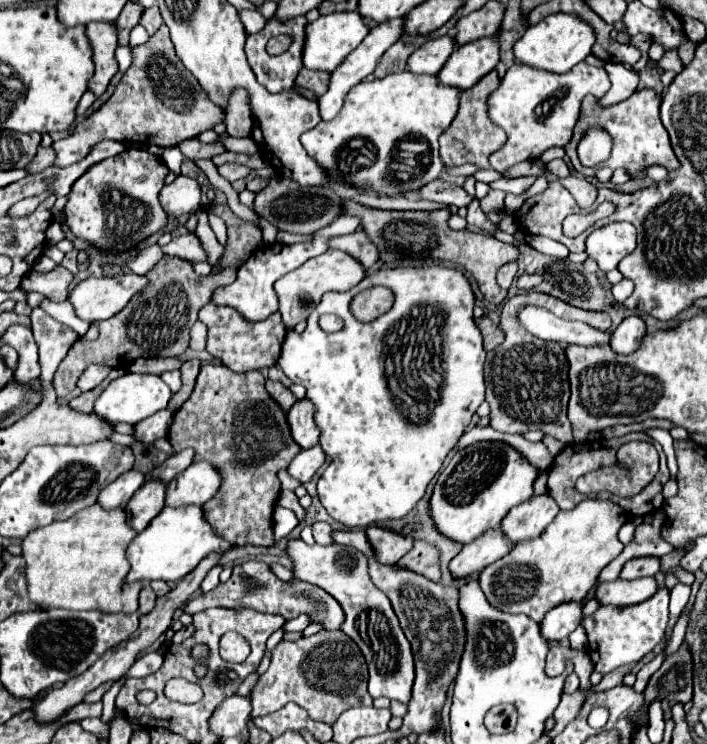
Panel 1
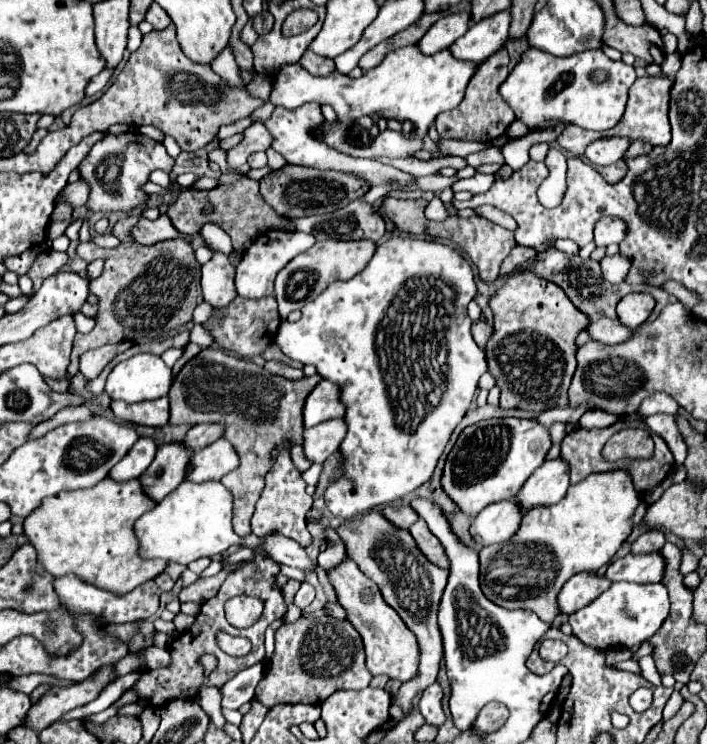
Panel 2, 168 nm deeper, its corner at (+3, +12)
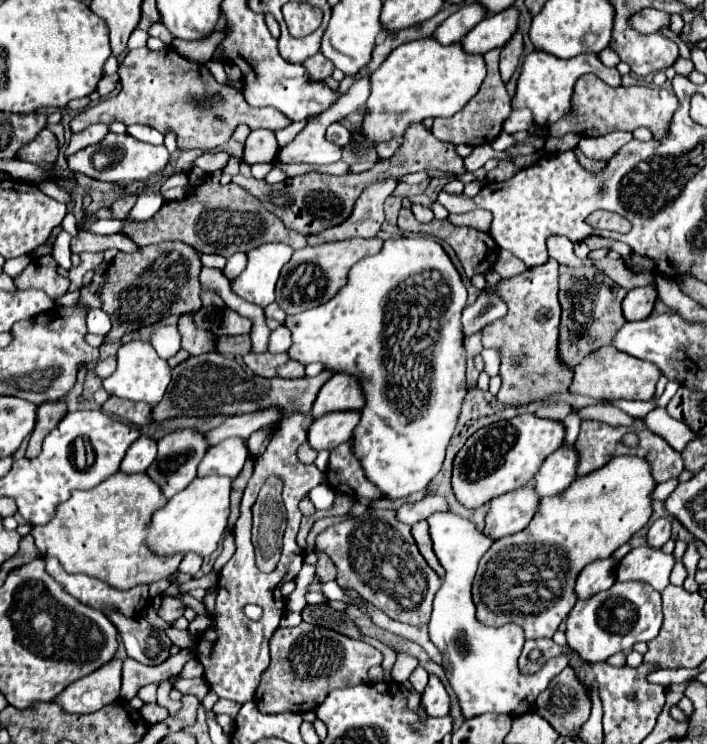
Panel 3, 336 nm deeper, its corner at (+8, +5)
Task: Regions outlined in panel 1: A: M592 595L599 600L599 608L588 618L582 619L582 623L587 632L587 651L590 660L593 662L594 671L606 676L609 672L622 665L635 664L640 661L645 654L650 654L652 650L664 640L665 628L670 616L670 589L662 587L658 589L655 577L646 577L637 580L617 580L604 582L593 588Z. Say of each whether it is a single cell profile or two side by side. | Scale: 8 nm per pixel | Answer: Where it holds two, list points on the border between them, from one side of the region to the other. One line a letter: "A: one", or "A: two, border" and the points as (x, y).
A: two, border (658, 589), (647, 599), (625, 607), (614, 605), (601, 606)

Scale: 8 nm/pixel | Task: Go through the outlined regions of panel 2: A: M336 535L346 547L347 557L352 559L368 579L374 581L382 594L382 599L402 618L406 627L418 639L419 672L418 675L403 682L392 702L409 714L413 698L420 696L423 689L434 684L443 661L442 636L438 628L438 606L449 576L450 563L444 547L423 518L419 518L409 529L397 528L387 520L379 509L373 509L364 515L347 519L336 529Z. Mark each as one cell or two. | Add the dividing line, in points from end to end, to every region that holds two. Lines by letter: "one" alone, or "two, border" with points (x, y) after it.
A: two, border (409, 529), (409, 533), (419, 549), (434, 564), (448, 569)

